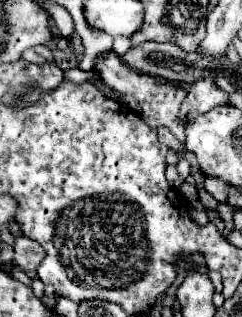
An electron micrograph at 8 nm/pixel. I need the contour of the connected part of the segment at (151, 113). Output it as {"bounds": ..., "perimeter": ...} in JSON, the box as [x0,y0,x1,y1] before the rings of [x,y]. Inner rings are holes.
{"bounds":[98,51,188,143],"perimeter":[[[114,51],[108,55],[106,61],[98,61],[98,71],[100,71],[100,77],[102,81],[112,87],[114,91],[118,93],[126,93],[126,95],[132,95],[134,99],[138,99],[138,103],[142,105],[142,117],[148,121],[150,127],[160,127],[160,125],[166,125],[177,139],[185,143],[185,129],[182,123],[178,121],[178,109],[180,109],[180,103],[184,101],[184,97],[188,95],[188,91],[178,85],[178,83],[172,83],[172,81],[162,81],[162,79],[156,79],[156,77],[148,77],[146,73],[138,73],[134,69],[128,69],[128,65],[124,65],[116,55]]]}

